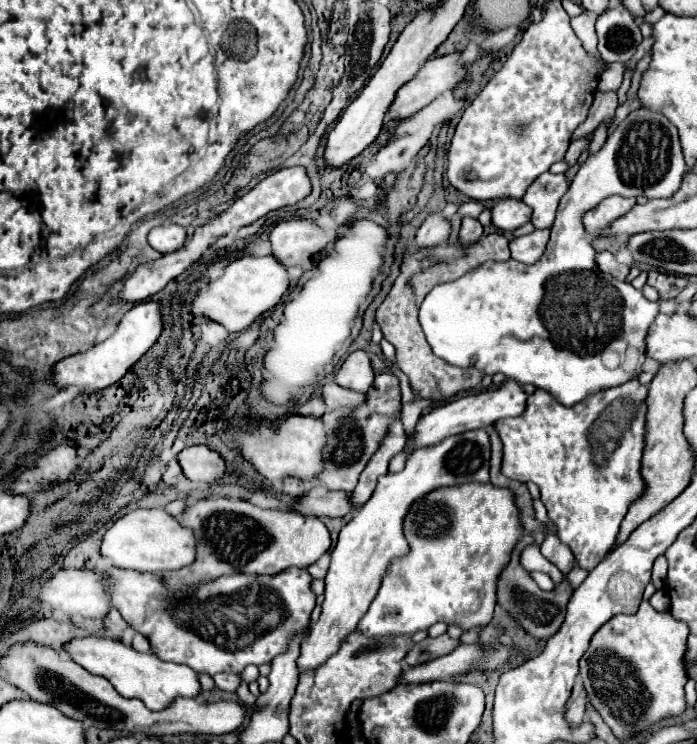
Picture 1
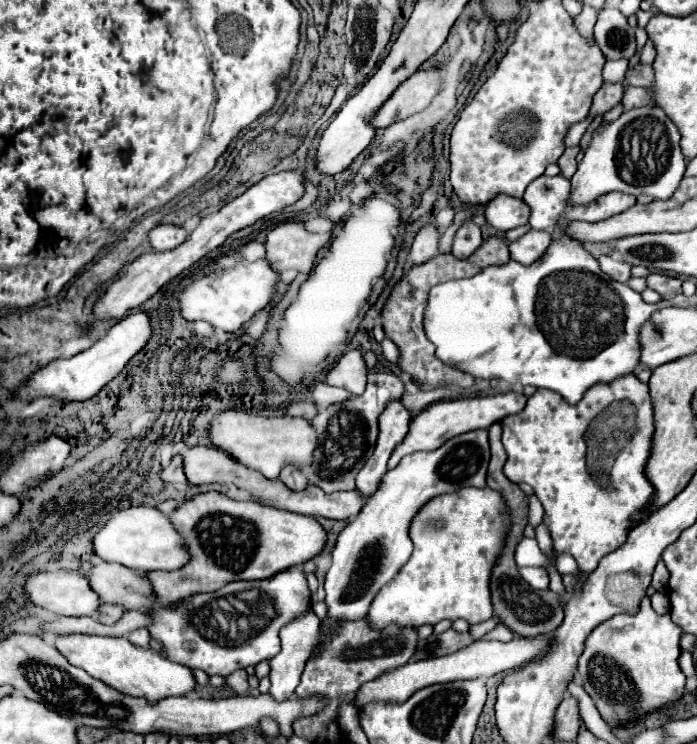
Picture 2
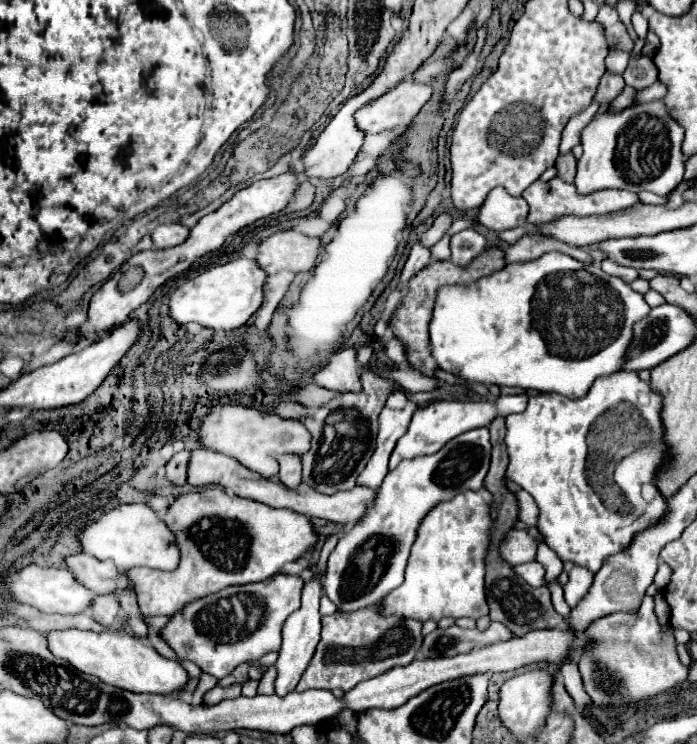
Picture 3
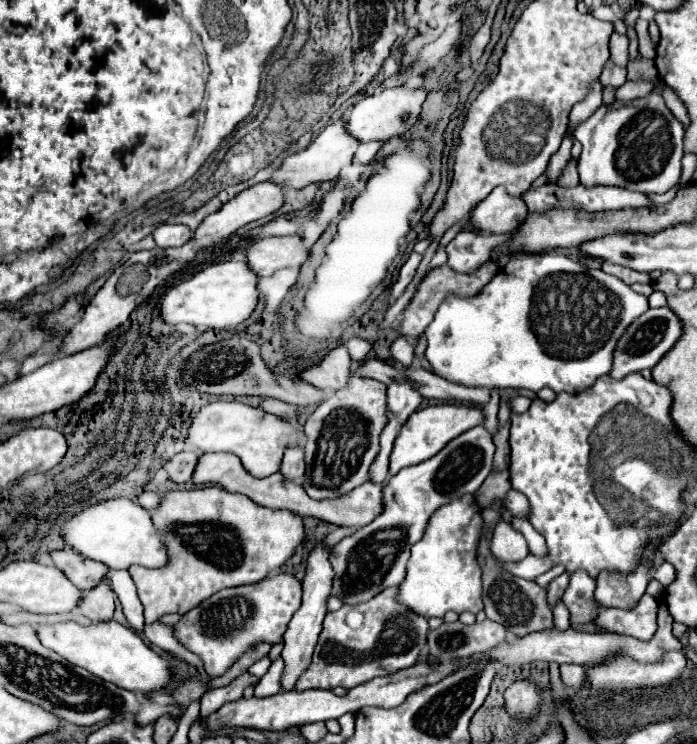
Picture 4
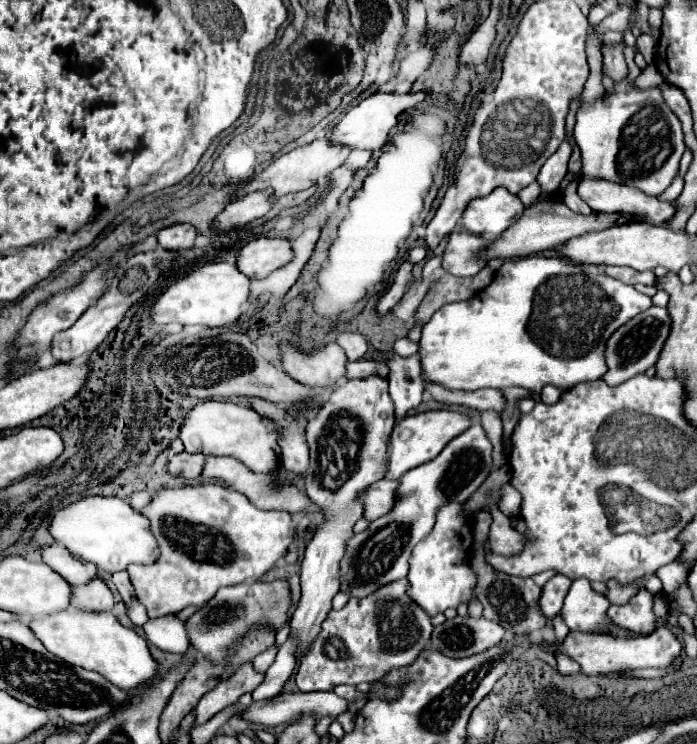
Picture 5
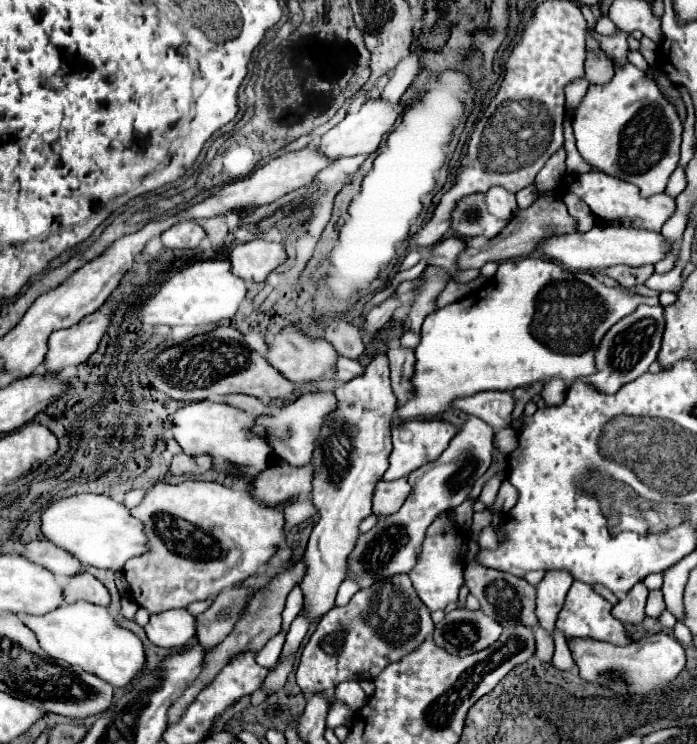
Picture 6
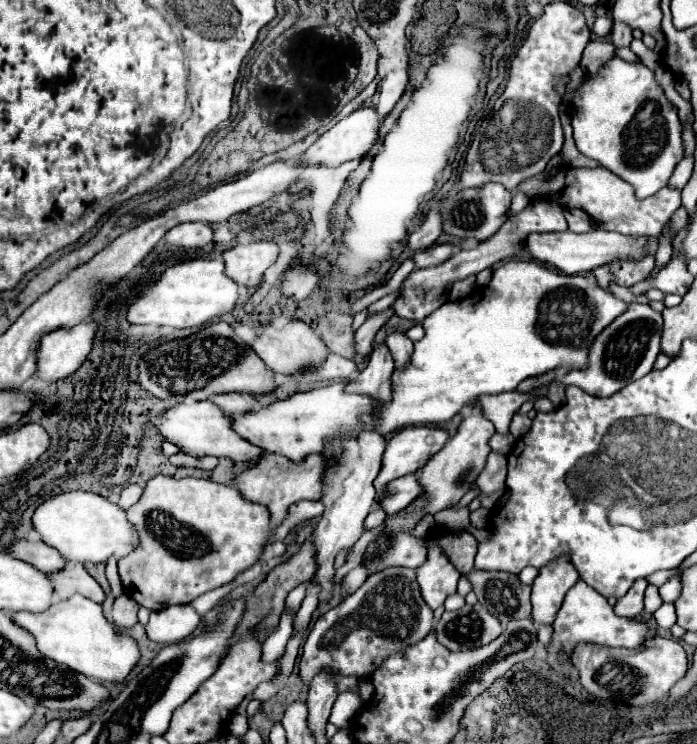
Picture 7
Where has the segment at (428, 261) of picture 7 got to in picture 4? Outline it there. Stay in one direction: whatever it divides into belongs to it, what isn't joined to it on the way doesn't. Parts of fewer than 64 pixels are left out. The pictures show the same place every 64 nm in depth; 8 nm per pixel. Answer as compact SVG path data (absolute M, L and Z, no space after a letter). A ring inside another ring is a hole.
M462 230L456 238L446 246L448 266L456 272L474 272L480 264L490 260L490 252L494 246L508 242L511 233L478 234L472 230Z

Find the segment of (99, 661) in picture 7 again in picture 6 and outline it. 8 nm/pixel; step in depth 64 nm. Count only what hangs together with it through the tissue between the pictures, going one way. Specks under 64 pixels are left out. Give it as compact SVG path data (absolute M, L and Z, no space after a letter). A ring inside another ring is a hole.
M64 604L44 616L26 616L24 624L38 636L40 646L56 660L80 666L86 672L100 676L112 686L126 686L146 668L142 640L118 626L106 608L94 604Z

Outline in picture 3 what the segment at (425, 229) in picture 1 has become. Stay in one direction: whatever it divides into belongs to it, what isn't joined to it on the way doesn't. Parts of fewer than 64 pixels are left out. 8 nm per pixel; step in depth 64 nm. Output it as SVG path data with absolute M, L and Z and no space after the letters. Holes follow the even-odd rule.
M416 242L416 244L412 246L410 256L408 256L408 262L406 262L404 270L402 270L402 276L400 276L400 284L398 284L398 288L402 288L402 286L404 286L404 284L416 274L416 270L424 268L430 260L432 260L432 256L430 256L430 248L426 248L426 246L422 246L420 242Z

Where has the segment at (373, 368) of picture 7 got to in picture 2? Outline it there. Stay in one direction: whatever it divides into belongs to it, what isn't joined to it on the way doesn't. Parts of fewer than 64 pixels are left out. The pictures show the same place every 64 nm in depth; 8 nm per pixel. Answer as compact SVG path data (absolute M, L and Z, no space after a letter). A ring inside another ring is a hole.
M370 372L368 386L362 396L354 396L344 404L332 404L326 410L320 410L312 420L318 430L318 448L314 452L314 460L308 468L304 468L304 476L310 484L320 486L324 492L336 490L354 490L356 474L362 470L366 460L372 456L376 438L378 438L378 418L384 408L402 398L402 380L392 372ZM308 610L302 618L280 630L282 650L270 660L270 696L278 702L294 696L306 660L318 640L318 616Z

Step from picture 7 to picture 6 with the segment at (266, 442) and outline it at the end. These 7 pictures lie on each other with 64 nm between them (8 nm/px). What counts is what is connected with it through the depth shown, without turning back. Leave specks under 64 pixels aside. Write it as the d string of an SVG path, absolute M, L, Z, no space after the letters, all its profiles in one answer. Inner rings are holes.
M302 394L298 400L284 406L278 414L256 418L256 426L254 426L252 432L258 434L258 436L268 438L268 442L274 446L276 456L280 456L290 466L300 468L300 466L306 466L310 462L316 432L322 426L324 416L330 410L334 410L334 406L336 406L334 394Z

